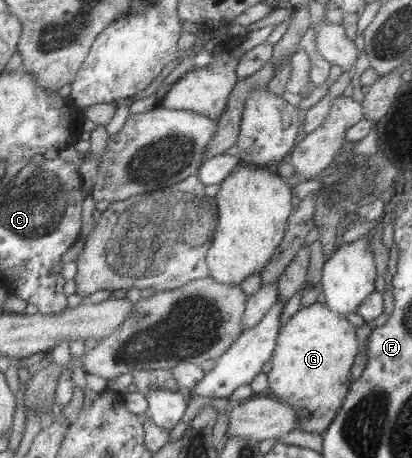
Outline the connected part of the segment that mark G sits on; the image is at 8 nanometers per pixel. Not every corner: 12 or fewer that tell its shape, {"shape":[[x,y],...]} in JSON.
{"shape":[[317,301],[276,336],[268,389],[322,436],[350,389],[353,326]]}

